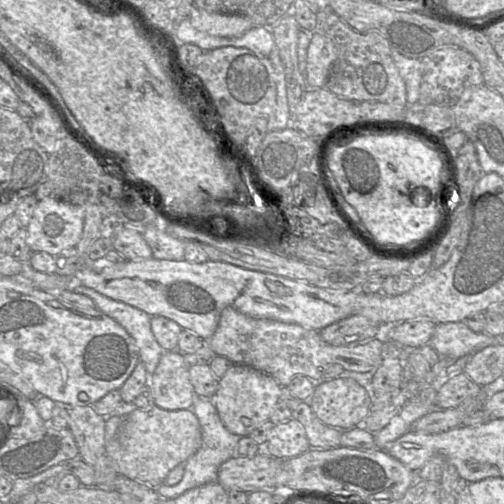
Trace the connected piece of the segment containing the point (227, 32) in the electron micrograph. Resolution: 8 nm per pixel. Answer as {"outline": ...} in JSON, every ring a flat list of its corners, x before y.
{"outline":[[193,7,188,17,191,25,212,36,240,37,254,28,254,22,241,14,210,13]]}

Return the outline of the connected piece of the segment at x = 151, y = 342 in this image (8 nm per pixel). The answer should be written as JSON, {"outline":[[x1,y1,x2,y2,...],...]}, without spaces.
{"outline":[[83,285,75,287,72,292,92,299,97,309,114,319,127,331,138,349,140,362,145,365,147,378,150,379,165,352,151,331,151,316]]}

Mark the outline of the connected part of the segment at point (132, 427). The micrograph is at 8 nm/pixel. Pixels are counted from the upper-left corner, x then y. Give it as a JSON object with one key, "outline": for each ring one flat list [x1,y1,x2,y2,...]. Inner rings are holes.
{"outline":[[159,407,136,409,119,417,106,417,105,447,115,469,143,485,159,487,168,473,184,463,200,448,202,434,199,421,191,409,164,410]]}

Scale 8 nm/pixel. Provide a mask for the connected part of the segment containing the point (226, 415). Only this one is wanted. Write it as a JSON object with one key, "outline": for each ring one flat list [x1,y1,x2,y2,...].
{"outline":[[232,365,219,379,216,393,211,398,226,429,239,437,248,437,252,431,269,421,274,406,279,402,281,386,270,375,245,365]]}

